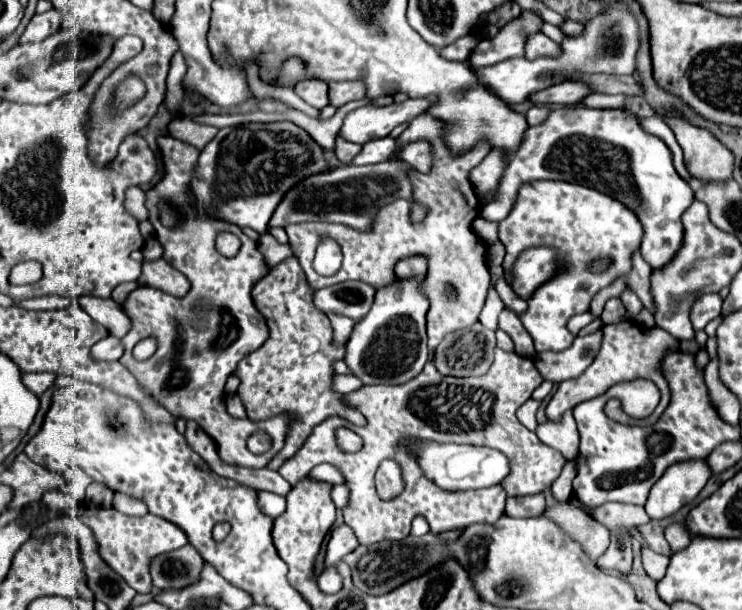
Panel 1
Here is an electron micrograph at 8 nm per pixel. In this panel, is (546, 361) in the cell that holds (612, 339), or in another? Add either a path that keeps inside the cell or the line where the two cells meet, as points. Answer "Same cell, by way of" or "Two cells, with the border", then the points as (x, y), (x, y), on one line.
Two cells, with the border (556, 385), (571, 378), (577, 378), (593, 363), (601, 347), (602, 329)

